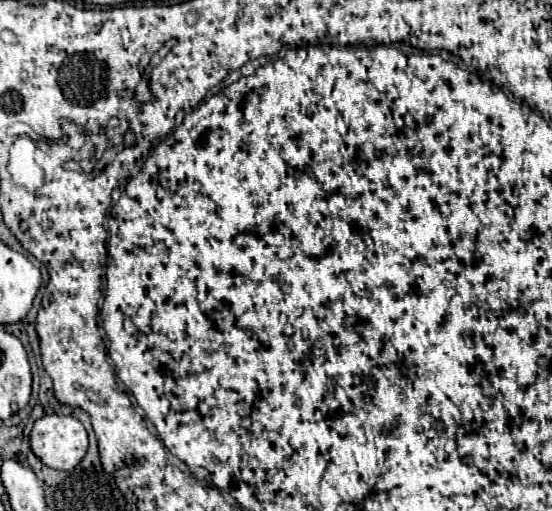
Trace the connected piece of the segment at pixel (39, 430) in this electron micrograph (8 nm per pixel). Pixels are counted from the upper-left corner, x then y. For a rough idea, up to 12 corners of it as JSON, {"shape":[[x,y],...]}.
{"shape":[[43,415],[31,449],[51,469],[85,457],[87,431],[75,417]]}

